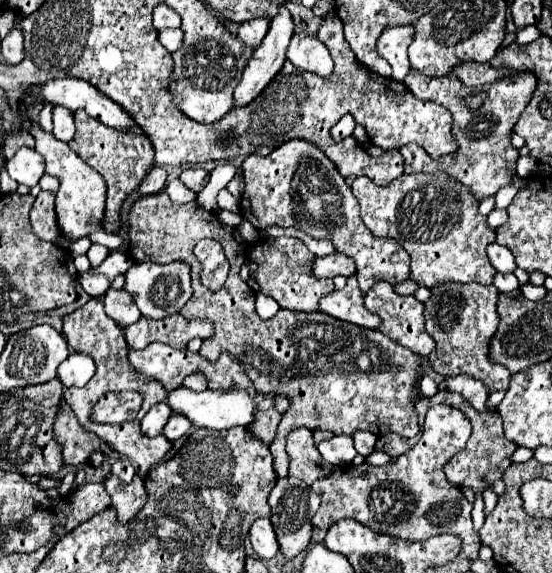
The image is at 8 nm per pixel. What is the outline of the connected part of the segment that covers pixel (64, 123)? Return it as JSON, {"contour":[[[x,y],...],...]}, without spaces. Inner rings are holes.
{"contour":[[[56,105],[56,110],[60,110],[60,128],[54,128],[53,133],[56,138],[68,143],[73,139],[76,131],[73,118],[74,113],[61,105]],[[58,129],[60,129],[60,133]]]}

